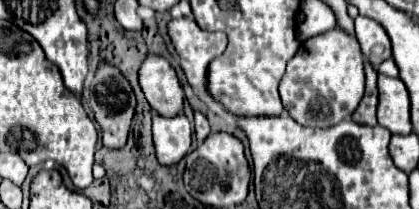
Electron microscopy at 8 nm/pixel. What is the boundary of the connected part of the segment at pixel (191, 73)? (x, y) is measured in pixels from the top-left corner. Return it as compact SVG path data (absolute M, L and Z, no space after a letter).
M191 18L171 20L169 36L179 54L179 64L189 86L199 98L207 98L207 68L211 60L225 52L227 36L223 32L201 32L201 28Z

